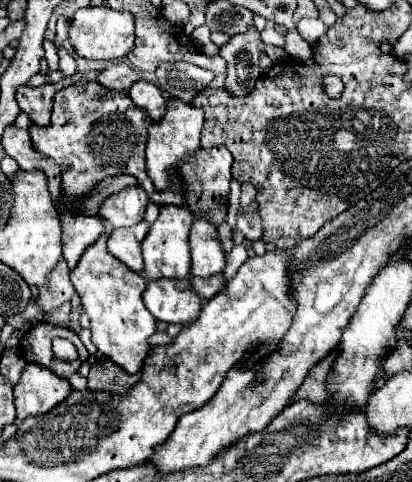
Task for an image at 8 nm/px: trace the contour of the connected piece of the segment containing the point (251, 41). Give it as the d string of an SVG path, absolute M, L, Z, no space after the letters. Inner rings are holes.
M251 26L251 30L233 36L223 48L221 48L221 56L227 62L227 80L225 80L225 88L229 90L231 96L245 96L249 94L247 90L255 88L255 82L261 76L259 70L259 54L267 52L273 60L281 60L287 56L285 50L281 48L273 48L273 46L265 46L259 40L259 30L255 26Z

